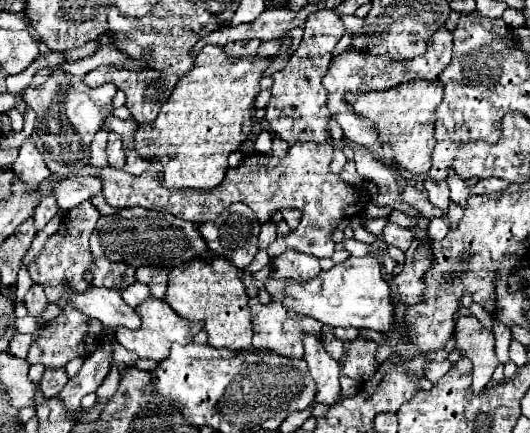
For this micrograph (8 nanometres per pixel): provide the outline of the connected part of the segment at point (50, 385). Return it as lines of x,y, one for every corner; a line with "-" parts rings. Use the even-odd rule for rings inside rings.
63,368
45,370
45,374
43,374
43,378
41,378
41,390
43,390
43,394
45,394
47,398
55,398
55,396
61,392
61,388
65,386
67,380
69,380
69,378
67,378
67,374
65,374

